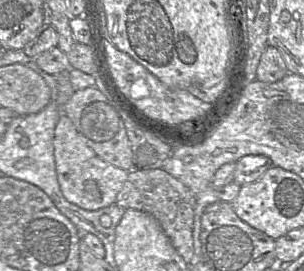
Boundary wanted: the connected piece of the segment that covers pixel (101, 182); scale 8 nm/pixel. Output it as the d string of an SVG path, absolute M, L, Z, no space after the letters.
M66 114L60 116L54 130L54 156L59 186L69 202L90 211L115 204L128 171L98 157L85 143Z

